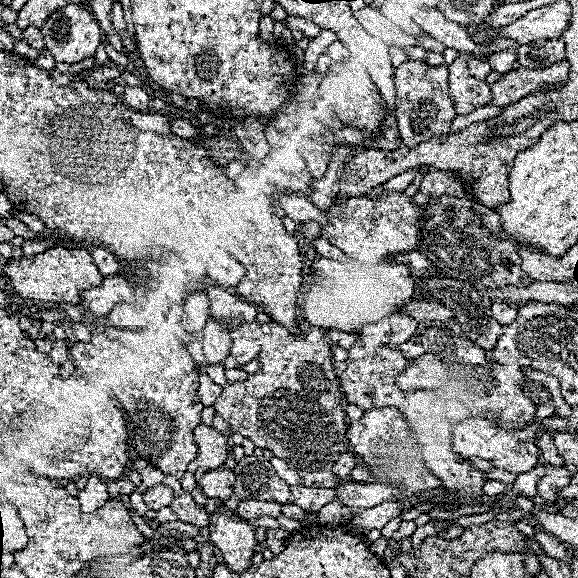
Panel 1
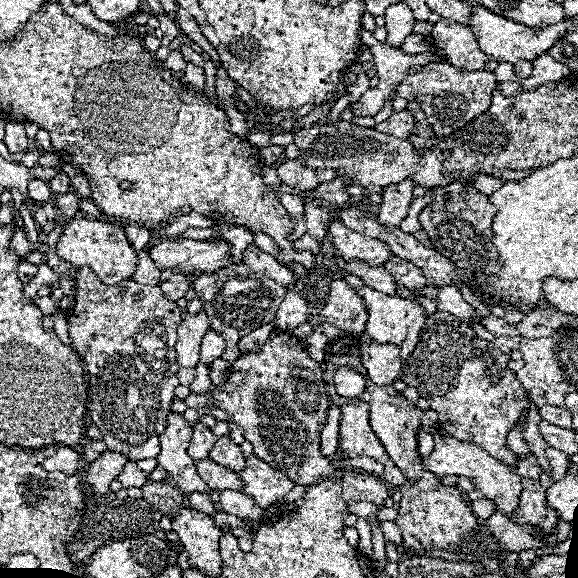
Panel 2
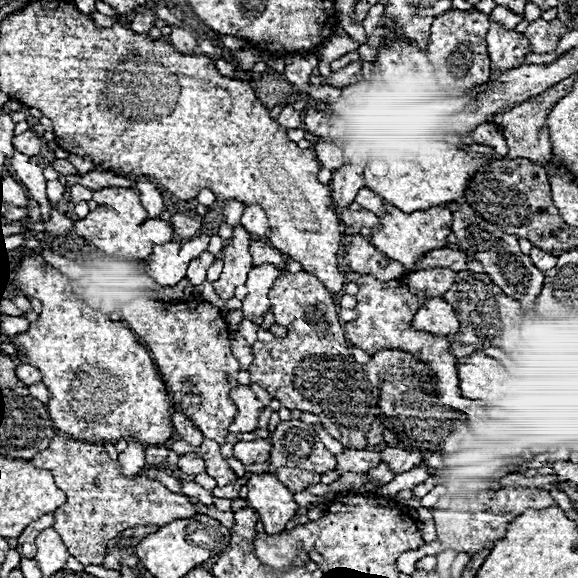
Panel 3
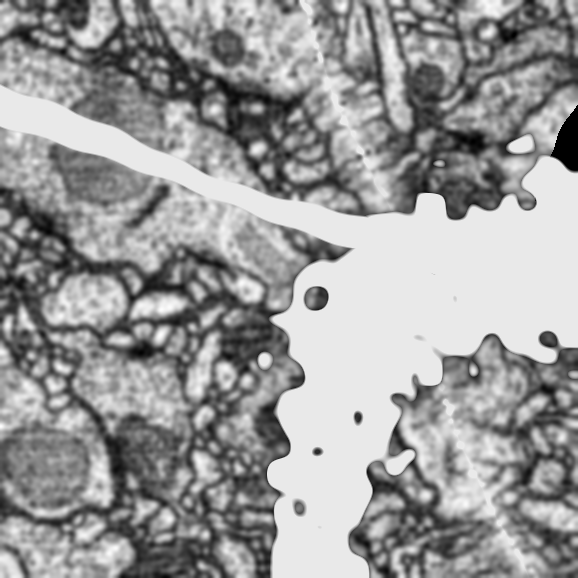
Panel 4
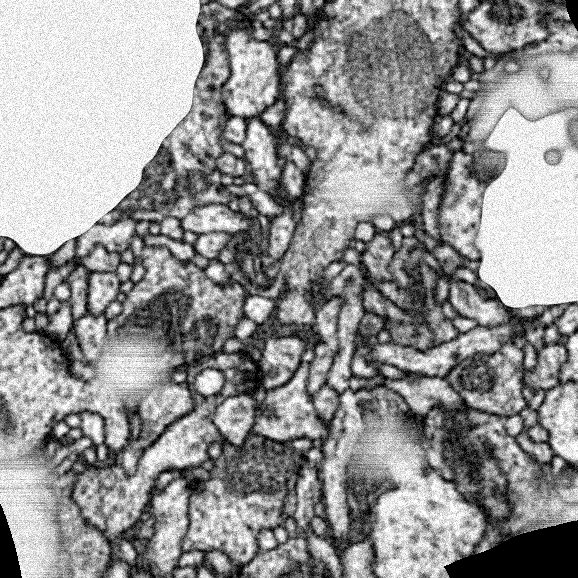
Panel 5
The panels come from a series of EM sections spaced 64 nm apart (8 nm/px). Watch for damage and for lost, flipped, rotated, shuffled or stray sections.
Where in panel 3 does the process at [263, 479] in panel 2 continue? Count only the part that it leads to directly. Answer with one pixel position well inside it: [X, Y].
[352, 461]

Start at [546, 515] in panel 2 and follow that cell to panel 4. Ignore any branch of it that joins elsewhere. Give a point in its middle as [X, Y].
[547, 479]

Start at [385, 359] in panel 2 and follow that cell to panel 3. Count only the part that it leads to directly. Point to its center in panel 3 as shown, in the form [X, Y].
[436, 316]

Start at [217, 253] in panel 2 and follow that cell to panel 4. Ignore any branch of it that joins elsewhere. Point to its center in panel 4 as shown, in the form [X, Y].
[162, 305]

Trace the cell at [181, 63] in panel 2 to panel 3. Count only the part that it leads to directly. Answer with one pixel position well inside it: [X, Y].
[183, 41]

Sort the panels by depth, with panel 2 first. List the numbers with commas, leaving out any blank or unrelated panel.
2, 5, 4, 1, 3

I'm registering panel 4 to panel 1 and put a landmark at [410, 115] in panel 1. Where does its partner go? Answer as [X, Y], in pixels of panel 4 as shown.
[416, 81]

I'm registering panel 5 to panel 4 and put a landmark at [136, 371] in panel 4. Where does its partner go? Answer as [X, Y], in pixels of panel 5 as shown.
[194, 130]

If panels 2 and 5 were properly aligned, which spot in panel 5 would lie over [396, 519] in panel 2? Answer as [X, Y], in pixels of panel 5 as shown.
[91, 468]

